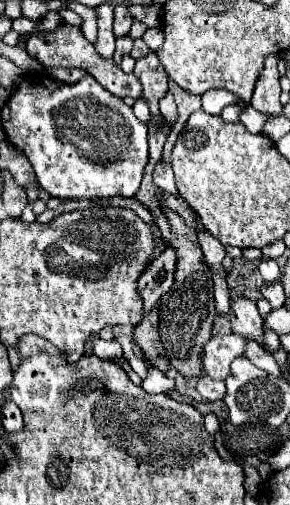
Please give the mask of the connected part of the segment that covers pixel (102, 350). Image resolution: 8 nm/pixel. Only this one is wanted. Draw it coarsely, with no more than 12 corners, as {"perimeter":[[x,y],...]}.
{"perimeter":[[93,340],[93,354],[105,360],[121,358],[115,340]]}

